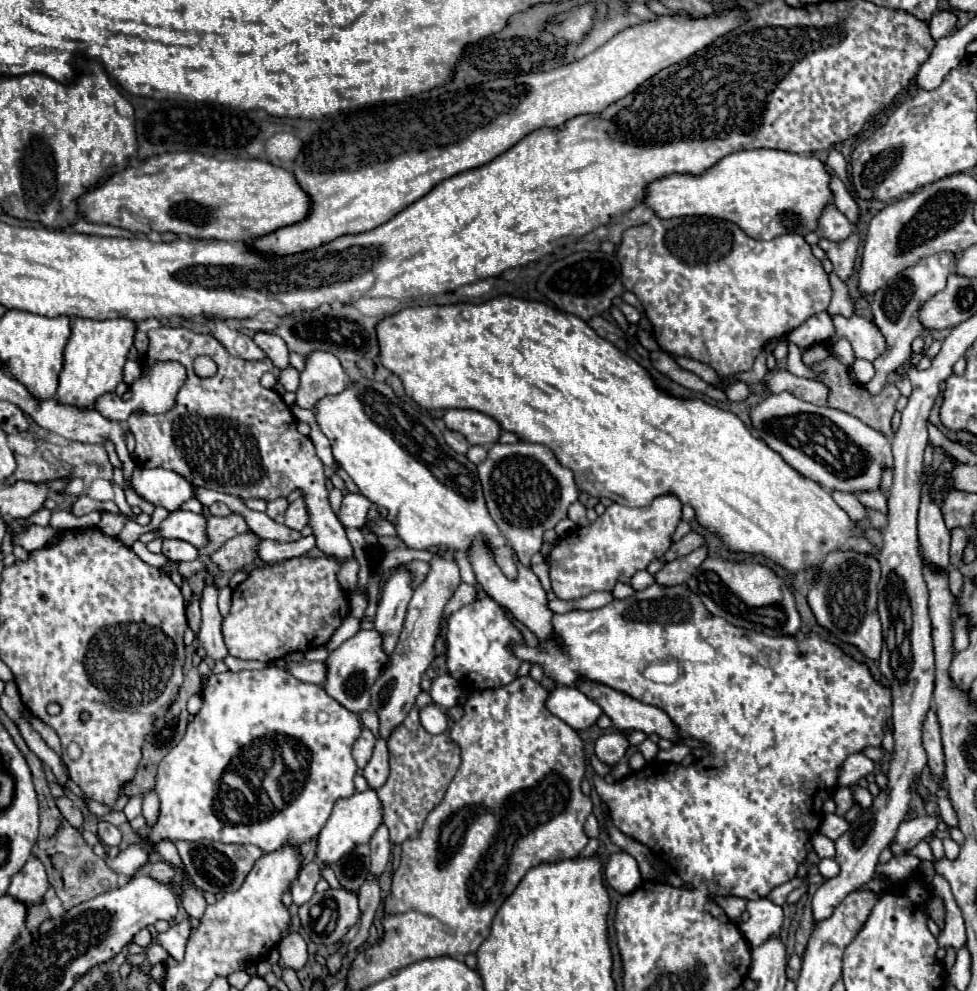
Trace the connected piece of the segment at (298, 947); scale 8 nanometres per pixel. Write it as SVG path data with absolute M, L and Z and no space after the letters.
M298 932L284 936L282 942L278 944L278 952L280 952L280 966L282 968L292 968L298 972L308 962L306 942Z

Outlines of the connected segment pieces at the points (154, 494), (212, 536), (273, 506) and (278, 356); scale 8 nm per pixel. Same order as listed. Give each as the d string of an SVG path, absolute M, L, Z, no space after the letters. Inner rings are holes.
M136 466L132 474L132 488L138 496L154 506L164 506L168 512L180 510L184 502L196 498L194 486L184 476L164 468Z
M230 514L226 518L218 518L218 516L208 516L206 520L206 538L208 542L198 548L200 556L212 556L222 544L226 544L228 540L236 538L238 534L244 534L248 530L244 518L240 514Z
M278 498L274 502L268 502L268 508L266 508L266 514L274 520L274 522L284 522L284 512L288 508L288 502L284 498Z
M258 332L254 336L254 342L268 354L268 358L272 360L274 366L278 368L286 368L290 366L288 362L288 346L284 344L284 340L272 332Z

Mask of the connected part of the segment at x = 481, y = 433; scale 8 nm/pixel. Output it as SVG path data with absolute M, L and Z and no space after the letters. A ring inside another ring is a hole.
M446 410L442 420L448 430L460 432L468 444L490 446L500 436L500 426L496 420L476 410Z

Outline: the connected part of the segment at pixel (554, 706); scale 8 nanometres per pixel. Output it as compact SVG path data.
M554 686L548 690L546 708L558 716L562 722L566 722L574 730L582 730L592 726L600 712L600 706L586 698L578 688L574 686Z

